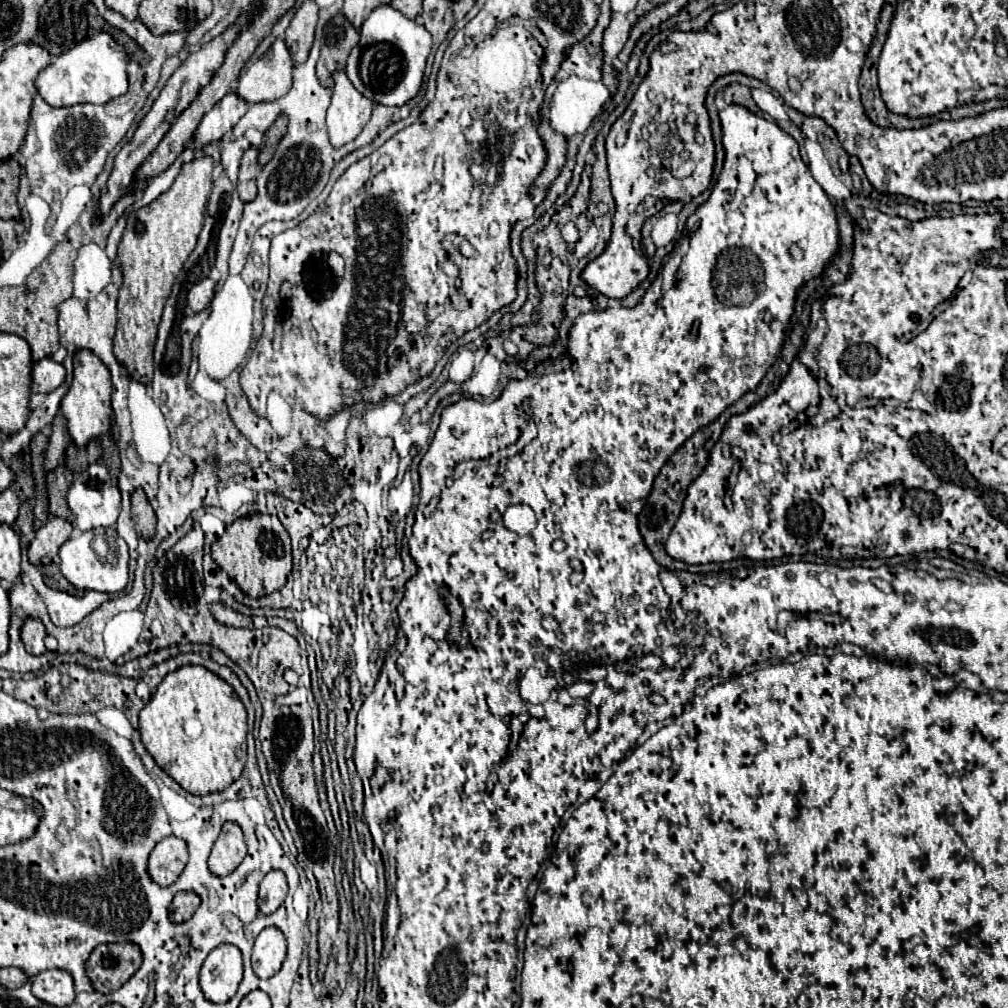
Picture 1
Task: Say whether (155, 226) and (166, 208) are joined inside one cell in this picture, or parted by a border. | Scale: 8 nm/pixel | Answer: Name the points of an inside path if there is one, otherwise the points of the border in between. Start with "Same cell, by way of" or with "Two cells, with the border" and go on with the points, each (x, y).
Same cell, by way of (164, 219)

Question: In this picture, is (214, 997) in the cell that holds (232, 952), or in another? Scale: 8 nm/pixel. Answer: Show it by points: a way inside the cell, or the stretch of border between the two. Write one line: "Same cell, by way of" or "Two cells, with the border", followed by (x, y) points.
Same cell, by way of (227, 975)

